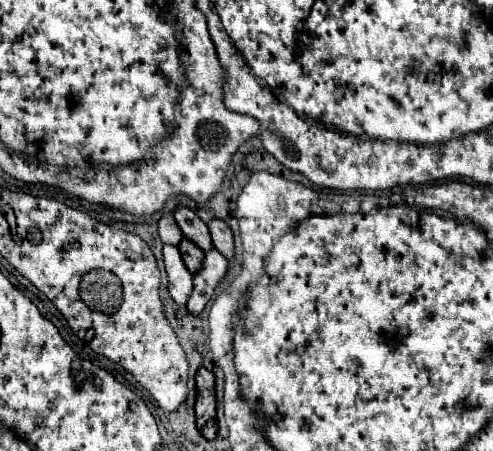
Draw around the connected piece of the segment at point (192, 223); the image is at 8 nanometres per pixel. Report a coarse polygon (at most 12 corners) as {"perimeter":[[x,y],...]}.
{"perimeter":[[178,207],[174,217],[188,241],[214,247],[210,231],[194,211]]}

